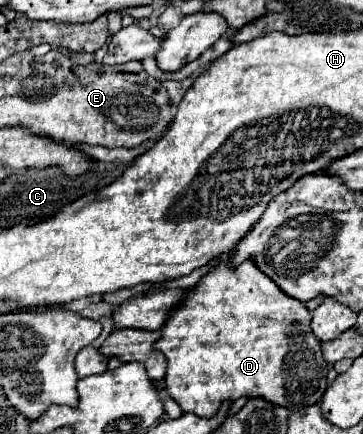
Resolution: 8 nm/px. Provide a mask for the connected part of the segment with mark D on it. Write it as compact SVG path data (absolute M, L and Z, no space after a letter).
M217 259L197 285L185 291L181 303L167 315L161 337L155 341L155 349L167 359L165 389L179 403L185 413L199 417L211 417L219 411L219 405L227 399L239 397L263 397L289 411L319 403L327 389L327 363L321 355L321 345L309 329L309 309L285 295L273 279L257 269L253 259L235 267L229 259Z

